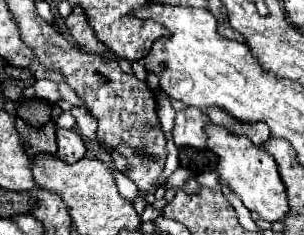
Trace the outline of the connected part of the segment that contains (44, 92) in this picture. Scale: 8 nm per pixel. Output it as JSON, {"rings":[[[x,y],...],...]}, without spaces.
{"rings":[[[37,80],[33,88],[35,88],[35,94],[43,100],[49,100],[49,102],[59,102],[61,100],[57,84],[51,82],[51,80]]]}

